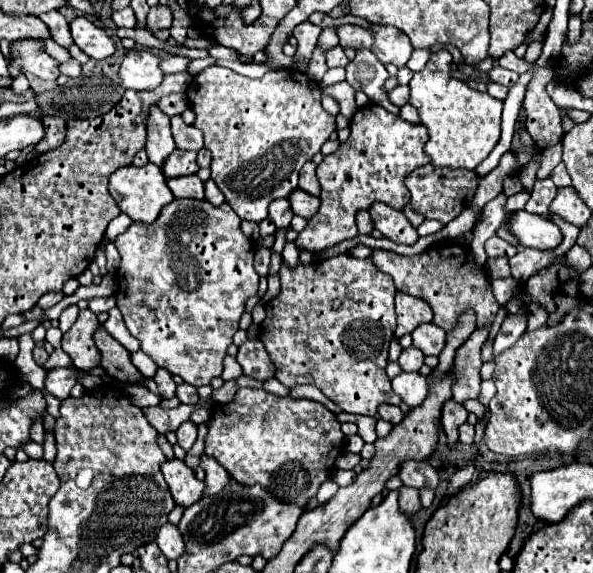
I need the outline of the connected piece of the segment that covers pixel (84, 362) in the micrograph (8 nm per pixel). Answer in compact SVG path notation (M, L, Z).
M82 309L76 323L70 327L70 331L62 337L62 349L72 357L74 367L82 371L90 371L100 365L98 347L94 345L94 333L100 327L100 321L94 311Z

